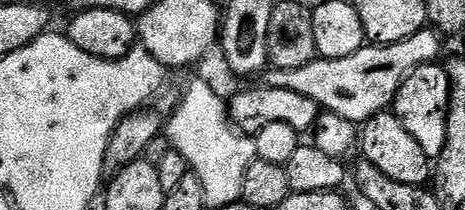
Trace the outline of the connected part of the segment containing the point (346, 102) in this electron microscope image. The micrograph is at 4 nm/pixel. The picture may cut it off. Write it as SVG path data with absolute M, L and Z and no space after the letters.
M426 26L410 38L402 38L402 42L362 47L350 54L350 58L317 58L298 70L277 68L267 73L266 84L270 88L294 90L294 94L302 94L319 104L325 113L340 115L354 125L363 126L370 118L395 105L402 82L406 82L415 68L441 59L439 39L441 37Z

